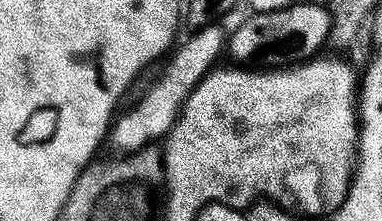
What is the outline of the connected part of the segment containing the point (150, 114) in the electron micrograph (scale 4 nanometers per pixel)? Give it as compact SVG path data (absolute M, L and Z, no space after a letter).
M211 26L197 29L191 36L194 36L191 40L184 41L182 45L179 43L173 49L172 55L169 57L169 60L171 59L170 65L163 70L162 77L139 98L138 105L128 109L122 117L119 115L113 121L108 133L108 144L115 148L115 153L139 152L141 148L161 141L168 131L168 122L177 117L184 102L189 98L191 90L202 81L207 72L211 71L212 65L215 63L213 60L217 58L218 51L221 48L223 51L224 32L222 36L218 26Z

